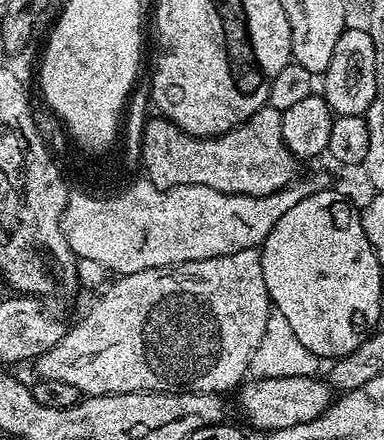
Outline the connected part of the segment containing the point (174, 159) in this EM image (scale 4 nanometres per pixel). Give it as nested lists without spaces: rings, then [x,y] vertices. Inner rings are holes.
[[[266,105],[255,116],[239,124],[231,132],[218,138],[196,138],[183,132],[167,118],[153,116],[148,119],[142,136],[142,158],[140,165],[145,168],[144,177],[161,190],[174,190],[177,186],[206,186],[224,194],[243,196],[267,196],[279,192],[285,186],[292,186],[298,177],[297,155],[291,153],[281,131],[282,111]]]

